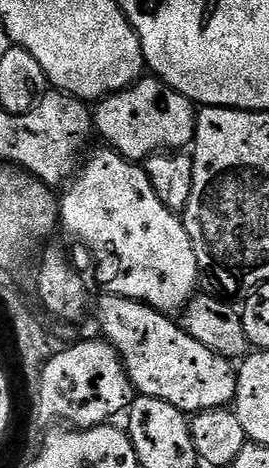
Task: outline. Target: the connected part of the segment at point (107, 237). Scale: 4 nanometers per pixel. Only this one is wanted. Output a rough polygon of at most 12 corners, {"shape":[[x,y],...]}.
{"shape":[[85,158],[59,226],[107,294],[183,312],[198,257],[139,162]]}

